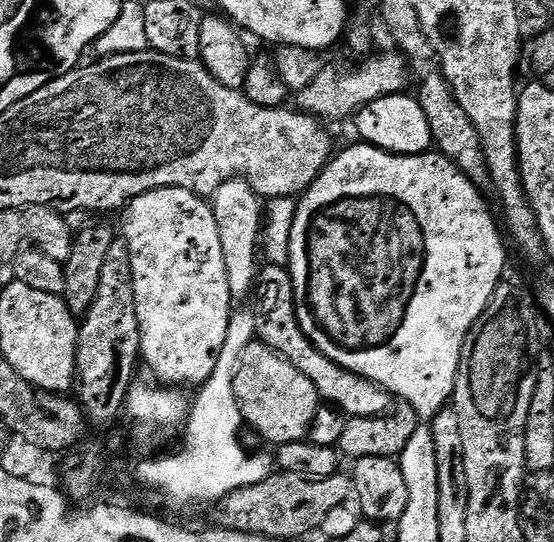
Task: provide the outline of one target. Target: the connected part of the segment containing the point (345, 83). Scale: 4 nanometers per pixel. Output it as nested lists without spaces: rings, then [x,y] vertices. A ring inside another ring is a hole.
[[[379,52],[371,53],[369,56],[358,60],[355,66],[330,66],[323,65],[322,71],[316,80],[312,81],[308,87],[296,94],[297,109],[307,114],[313,114],[319,120],[325,118],[346,118],[354,116],[359,110],[365,108],[366,105],[372,104],[373,101],[380,100],[381,97],[388,97],[389,94],[403,93],[407,88],[406,85],[411,85],[412,82],[412,67],[401,53],[393,52],[394,54],[378,54]]]

